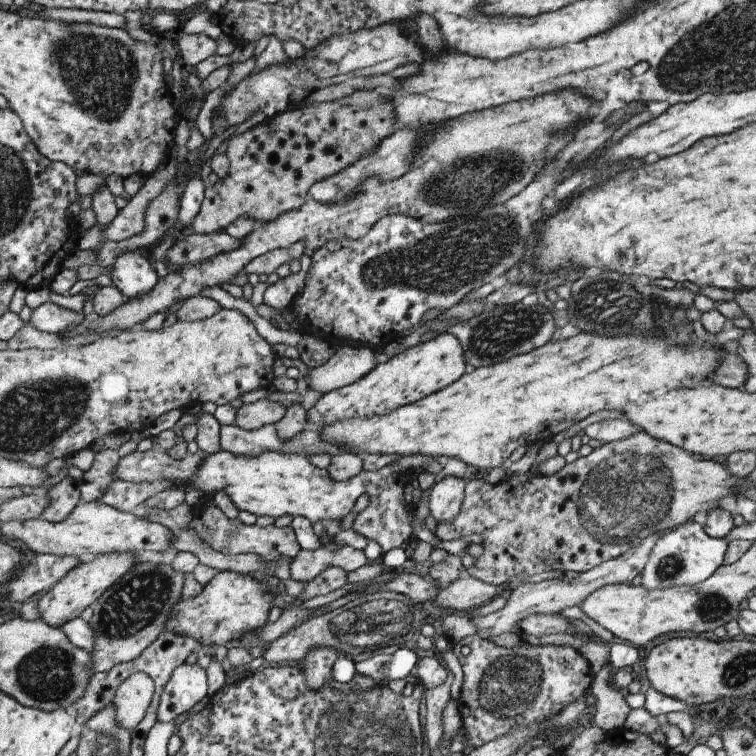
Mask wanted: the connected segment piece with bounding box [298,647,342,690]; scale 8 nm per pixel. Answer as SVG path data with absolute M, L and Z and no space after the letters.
M319 647L312 649L303 659L304 664L298 666L303 672L303 679L309 689L319 689L329 682L332 665L342 653L334 648Z

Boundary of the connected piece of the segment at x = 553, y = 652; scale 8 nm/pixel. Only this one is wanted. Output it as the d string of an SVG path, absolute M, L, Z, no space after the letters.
M479 635L467 636L452 646L463 670L459 700L467 732L468 752L518 725L556 718L570 703L582 699L591 688L595 673L575 648L564 645L530 645L506 648Z

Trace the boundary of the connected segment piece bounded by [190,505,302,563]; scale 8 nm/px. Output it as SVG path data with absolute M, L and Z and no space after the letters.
M208 505L200 510L196 507L190 526L200 535L200 538L214 550L225 555L252 553L258 555L266 563L272 563L279 557L294 558L301 550L294 529L278 527L274 523L265 527L245 525L236 519L229 519L216 505Z

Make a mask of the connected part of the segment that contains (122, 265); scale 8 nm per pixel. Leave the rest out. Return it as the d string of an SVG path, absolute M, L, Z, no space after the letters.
M128 251L118 255L116 262L110 267L110 278L114 285L126 298L134 298L138 294L146 294L159 281L156 269L151 260L139 251Z

